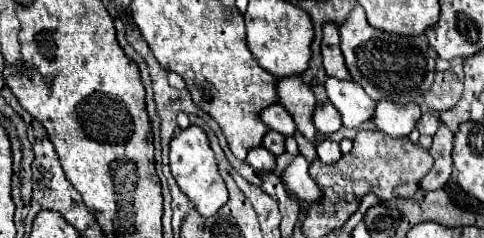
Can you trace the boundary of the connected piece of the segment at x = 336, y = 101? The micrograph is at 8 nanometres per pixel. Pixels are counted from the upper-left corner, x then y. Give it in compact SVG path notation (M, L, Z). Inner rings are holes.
M328 77L324 83L324 89L330 103L342 115L344 127L356 129L372 117L376 103L364 93L360 85L356 85L356 81L340 81L340 79Z

